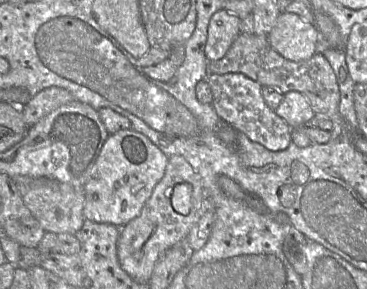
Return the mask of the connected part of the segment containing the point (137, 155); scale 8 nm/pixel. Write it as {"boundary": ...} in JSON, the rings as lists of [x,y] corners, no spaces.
{"boundary":[[[123,130],[106,139],[92,173],[83,187],[86,220],[117,227],[135,219],[165,175],[169,158],[145,135]]]}

